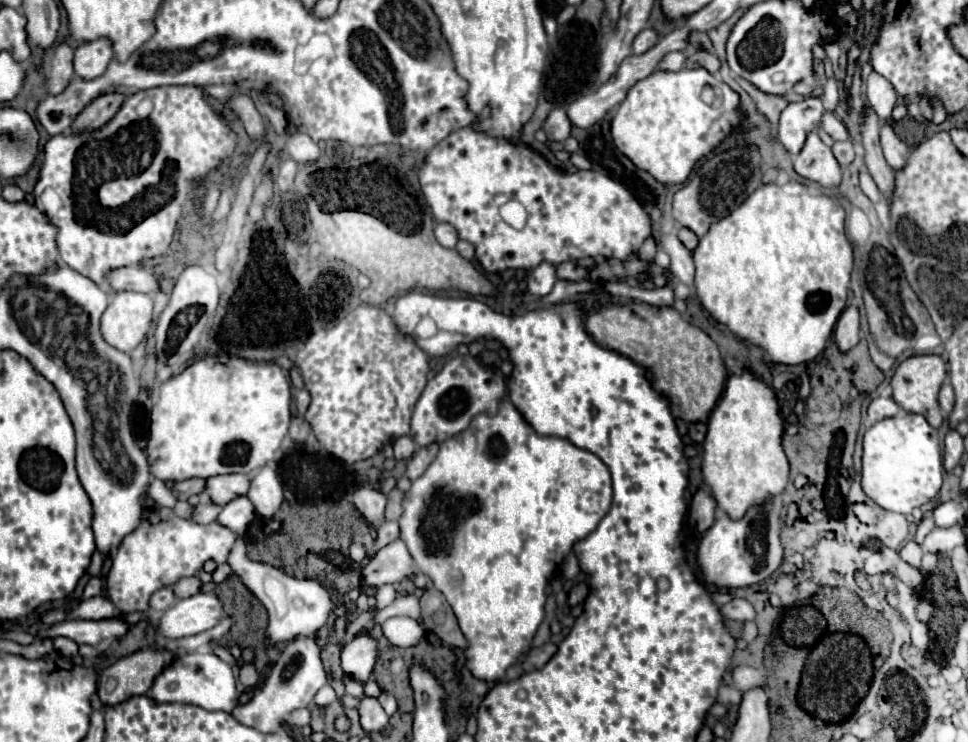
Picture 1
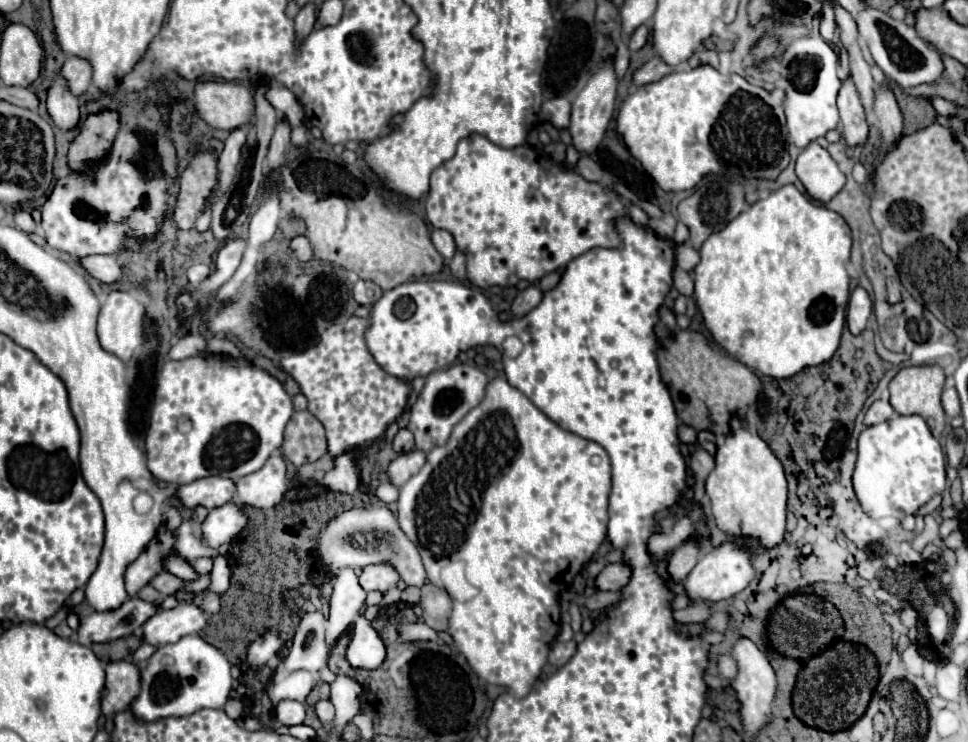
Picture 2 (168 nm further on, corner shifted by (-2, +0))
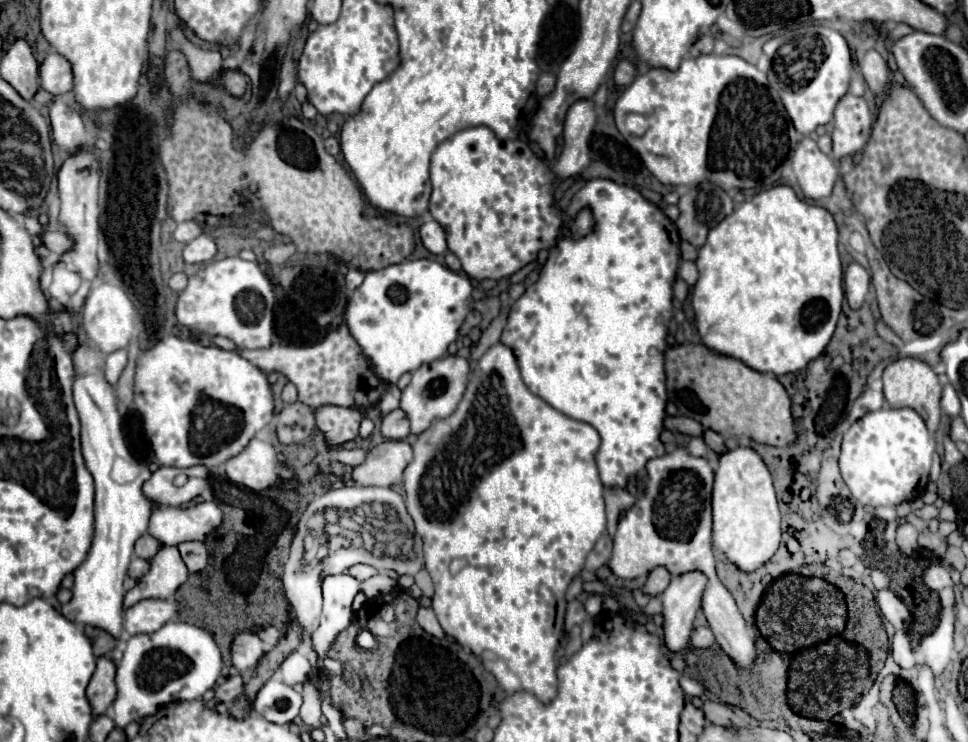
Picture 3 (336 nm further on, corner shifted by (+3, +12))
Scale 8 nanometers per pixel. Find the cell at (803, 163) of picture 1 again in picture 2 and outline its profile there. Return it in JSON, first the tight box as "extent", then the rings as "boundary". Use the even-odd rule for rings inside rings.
{"extent":[795,142,845,202],"boundary":[[[811,142],[799,154],[795,172],[803,182],[805,190],[821,202],[829,202],[845,186],[845,174],[839,170],[837,162],[829,156],[829,152],[817,142]]]}

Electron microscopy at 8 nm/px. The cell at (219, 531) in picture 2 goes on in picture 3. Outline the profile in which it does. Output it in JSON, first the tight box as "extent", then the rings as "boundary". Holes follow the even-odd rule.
{"extent":[148,500,222,546],"boundary":[[[210,500],[190,508],[154,508],[148,532],[162,546],[178,546],[188,540],[204,540],[222,524],[222,510]]]}

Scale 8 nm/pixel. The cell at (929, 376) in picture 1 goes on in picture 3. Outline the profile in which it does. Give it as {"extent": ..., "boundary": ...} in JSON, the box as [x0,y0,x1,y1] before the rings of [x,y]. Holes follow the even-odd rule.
{"extent":[884,358,942,432],"boundary":[[[900,358],[896,362],[892,362],[890,366],[886,366],[884,370],[884,396],[886,396],[886,402],[892,406],[892,408],[912,408],[916,410],[930,432],[936,432],[938,430],[938,424],[940,424],[940,396],[942,396],[942,386],[938,382],[938,376],[934,374],[934,370],[922,362],[922,360],[916,360],[916,358]]]}

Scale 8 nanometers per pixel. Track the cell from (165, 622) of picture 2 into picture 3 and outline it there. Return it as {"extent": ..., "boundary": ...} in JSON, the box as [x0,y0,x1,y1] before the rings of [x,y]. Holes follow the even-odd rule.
{"extent":[124,600,178,634],"boundary":[[[142,600],[124,610],[124,628],[128,634],[148,634],[156,632],[168,620],[178,614],[178,604],[174,600]]]}

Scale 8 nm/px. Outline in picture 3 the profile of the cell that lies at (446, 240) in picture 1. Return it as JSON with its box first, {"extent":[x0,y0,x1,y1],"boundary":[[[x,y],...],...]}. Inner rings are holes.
{"extent":[420,220,448,254],"boundary":[[[428,220],[426,224],[422,224],[420,238],[422,238],[422,244],[426,246],[426,250],[432,254],[444,254],[448,250],[446,248],[446,234],[436,220]]]}

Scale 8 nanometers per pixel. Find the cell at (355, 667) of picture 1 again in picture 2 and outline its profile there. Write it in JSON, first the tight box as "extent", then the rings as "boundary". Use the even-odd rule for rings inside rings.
{"extent":[347,616,385,670],"boundary":[[[363,616],[357,618],[349,646],[347,646],[347,662],[353,668],[373,670],[385,660],[385,644],[379,638],[377,630]]]}

